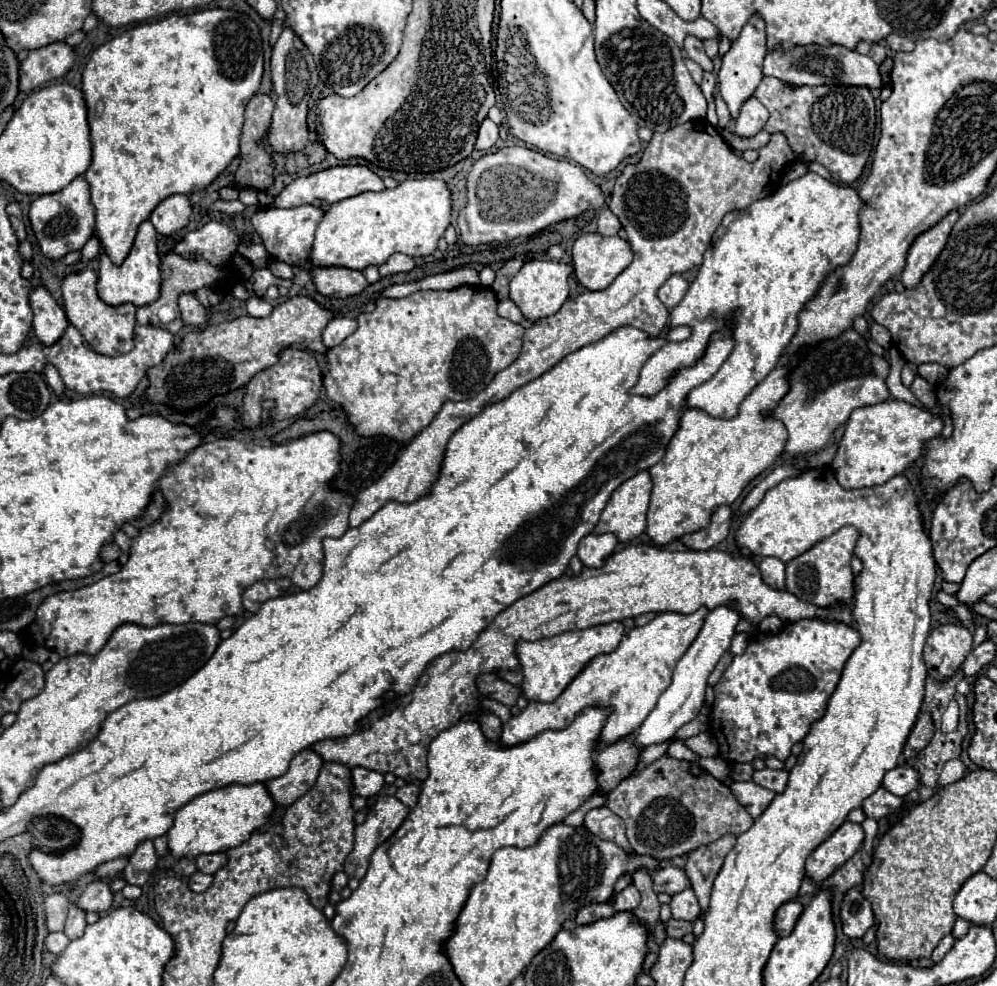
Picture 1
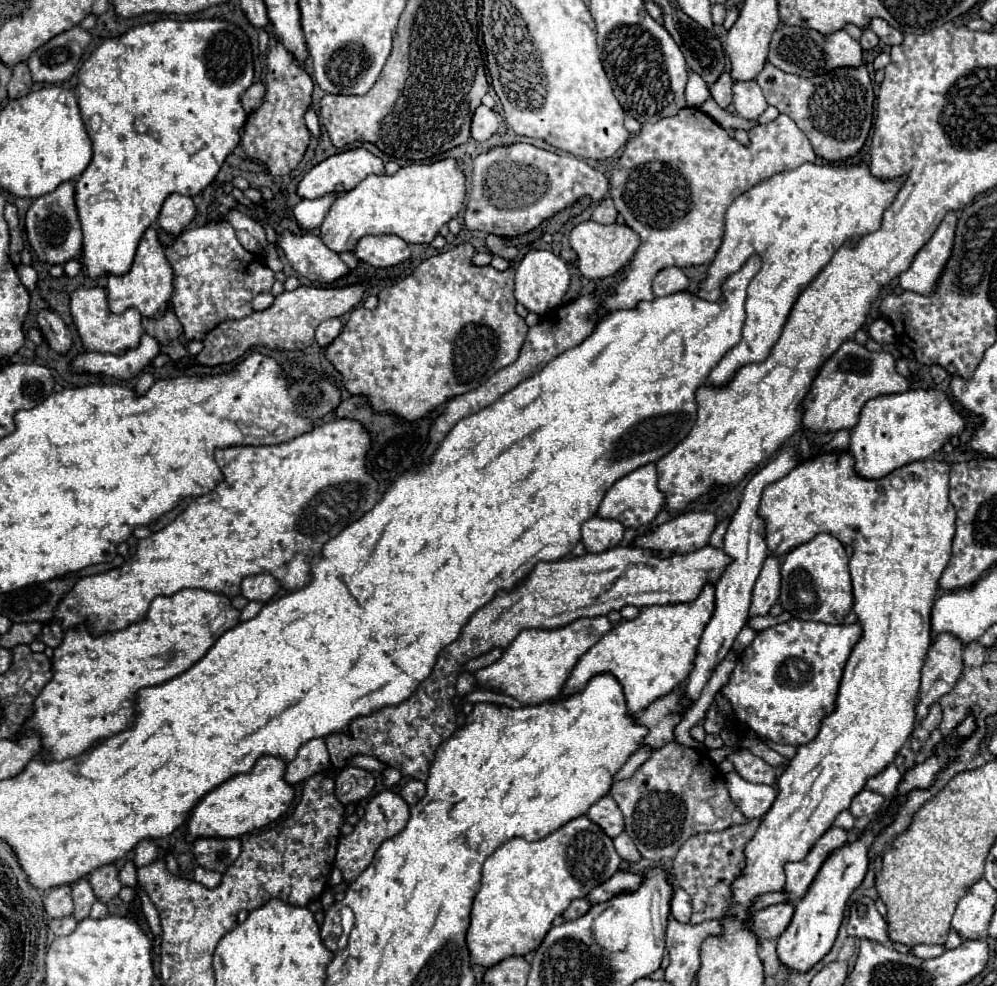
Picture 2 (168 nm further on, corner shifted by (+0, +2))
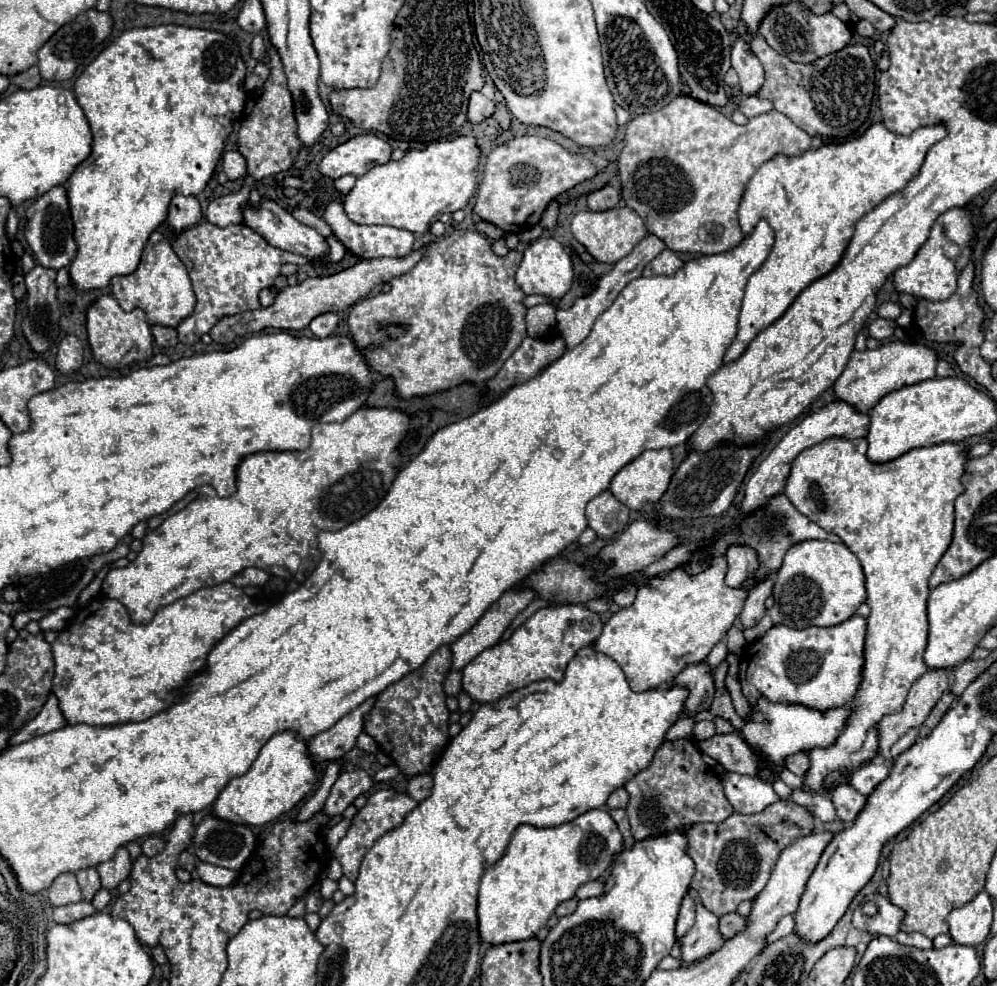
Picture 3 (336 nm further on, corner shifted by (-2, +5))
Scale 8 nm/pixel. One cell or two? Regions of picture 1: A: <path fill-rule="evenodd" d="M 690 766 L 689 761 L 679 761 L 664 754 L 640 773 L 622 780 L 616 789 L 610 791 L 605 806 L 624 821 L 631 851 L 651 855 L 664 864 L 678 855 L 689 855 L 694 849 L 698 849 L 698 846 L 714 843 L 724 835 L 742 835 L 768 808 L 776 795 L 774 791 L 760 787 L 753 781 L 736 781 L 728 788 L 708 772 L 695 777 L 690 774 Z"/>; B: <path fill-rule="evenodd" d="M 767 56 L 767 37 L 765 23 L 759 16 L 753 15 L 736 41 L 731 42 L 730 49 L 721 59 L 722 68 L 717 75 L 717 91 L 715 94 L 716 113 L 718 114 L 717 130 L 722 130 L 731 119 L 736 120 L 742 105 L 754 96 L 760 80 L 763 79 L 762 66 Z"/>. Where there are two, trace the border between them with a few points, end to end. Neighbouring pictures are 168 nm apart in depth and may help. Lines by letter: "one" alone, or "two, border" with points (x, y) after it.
A: two, border (728, 788), (740, 803), (754, 819)
B: two, border (716, 93), (725, 103), (731, 118)

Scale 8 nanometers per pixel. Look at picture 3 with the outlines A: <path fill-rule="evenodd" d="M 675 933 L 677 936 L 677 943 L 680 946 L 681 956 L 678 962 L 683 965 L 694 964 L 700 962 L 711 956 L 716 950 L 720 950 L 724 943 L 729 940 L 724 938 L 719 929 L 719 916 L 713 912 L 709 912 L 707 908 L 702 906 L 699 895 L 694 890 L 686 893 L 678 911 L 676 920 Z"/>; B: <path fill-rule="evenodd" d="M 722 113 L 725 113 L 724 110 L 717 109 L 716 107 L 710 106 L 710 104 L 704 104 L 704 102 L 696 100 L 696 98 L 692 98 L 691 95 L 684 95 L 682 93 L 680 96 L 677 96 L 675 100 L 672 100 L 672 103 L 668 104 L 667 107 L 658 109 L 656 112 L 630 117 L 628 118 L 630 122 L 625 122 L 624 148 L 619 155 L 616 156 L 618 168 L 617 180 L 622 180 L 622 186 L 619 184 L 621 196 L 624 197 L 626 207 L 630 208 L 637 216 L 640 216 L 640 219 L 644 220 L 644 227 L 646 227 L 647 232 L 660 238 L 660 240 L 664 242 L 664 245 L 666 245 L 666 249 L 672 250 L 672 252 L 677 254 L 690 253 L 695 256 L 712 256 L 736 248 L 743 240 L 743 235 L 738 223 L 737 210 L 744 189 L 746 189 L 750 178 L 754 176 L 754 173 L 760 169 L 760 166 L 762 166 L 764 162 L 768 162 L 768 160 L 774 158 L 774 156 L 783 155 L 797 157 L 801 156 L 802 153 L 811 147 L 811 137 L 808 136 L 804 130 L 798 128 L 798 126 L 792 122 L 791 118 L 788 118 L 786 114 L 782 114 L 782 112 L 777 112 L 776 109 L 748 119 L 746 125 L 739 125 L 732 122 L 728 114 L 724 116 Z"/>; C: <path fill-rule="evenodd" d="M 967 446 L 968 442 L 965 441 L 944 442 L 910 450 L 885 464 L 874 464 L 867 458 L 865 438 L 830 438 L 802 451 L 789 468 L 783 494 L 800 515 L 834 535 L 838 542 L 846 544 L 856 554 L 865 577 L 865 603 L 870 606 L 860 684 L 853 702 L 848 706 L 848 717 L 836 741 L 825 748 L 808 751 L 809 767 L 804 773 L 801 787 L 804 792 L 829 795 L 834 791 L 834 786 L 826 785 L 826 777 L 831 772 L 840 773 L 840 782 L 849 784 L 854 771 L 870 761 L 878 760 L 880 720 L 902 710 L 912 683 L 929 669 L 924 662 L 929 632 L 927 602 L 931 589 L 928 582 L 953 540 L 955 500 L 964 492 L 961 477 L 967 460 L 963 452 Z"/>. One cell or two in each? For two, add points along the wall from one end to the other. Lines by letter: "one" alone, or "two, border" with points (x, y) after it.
A: two, border (690, 892), (695, 904), (694, 922), (685, 932), (677, 937)
B: one
C: one

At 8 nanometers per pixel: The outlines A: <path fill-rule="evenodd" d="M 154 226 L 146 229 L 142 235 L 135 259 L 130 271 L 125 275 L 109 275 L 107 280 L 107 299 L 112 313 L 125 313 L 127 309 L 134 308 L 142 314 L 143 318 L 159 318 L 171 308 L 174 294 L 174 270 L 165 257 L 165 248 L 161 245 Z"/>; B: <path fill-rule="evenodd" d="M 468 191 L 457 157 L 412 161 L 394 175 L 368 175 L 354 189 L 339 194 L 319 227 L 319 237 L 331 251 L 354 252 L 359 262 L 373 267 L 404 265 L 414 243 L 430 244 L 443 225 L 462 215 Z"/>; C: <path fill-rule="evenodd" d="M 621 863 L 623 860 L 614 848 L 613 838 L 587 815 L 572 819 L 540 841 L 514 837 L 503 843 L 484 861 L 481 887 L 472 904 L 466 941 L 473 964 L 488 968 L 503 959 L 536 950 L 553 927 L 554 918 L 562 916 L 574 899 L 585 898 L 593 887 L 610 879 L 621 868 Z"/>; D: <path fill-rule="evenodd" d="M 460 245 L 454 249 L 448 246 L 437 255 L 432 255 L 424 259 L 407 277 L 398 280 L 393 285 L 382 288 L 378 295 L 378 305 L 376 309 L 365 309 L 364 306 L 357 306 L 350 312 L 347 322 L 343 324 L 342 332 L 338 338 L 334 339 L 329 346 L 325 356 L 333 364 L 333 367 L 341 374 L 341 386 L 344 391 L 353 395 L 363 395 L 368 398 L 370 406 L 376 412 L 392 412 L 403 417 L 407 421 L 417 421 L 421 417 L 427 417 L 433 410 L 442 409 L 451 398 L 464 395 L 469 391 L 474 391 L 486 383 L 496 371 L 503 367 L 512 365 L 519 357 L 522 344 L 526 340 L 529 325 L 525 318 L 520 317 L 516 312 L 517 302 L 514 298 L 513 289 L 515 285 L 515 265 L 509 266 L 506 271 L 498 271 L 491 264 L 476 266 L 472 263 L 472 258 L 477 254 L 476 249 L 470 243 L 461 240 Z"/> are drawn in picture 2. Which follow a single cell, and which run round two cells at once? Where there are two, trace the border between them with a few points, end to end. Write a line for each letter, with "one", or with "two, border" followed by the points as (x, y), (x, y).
A: one
B: two, border (412, 245), (393, 233), (366, 234), (355, 243), (354, 251)
C: one
D: one

